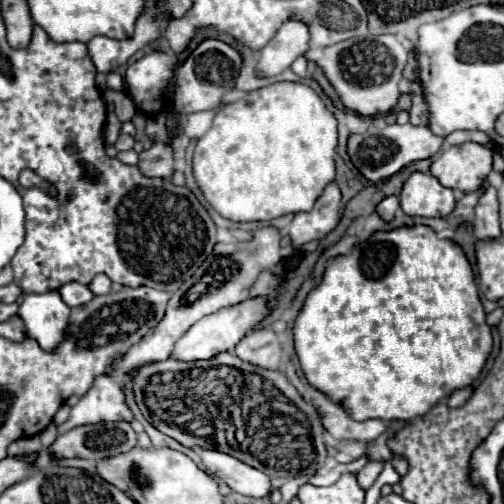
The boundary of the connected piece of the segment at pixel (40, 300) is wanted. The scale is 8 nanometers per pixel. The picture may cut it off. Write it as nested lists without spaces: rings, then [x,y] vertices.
[[[50,289],[24,295],[18,315],[26,325],[28,337],[34,337],[42,349],[52,351],[64,337],[70,307],[62,301],[58,289]]]

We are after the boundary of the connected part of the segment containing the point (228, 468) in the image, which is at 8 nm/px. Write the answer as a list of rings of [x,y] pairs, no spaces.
[[[196,447],[196,453],[200,455],[206,469],[218,479],[222,479],[234,491],[248,497],[264,497],[272,491],[270,477],[242,463],[240,459],[216,449],[202,449],[202,447]]]

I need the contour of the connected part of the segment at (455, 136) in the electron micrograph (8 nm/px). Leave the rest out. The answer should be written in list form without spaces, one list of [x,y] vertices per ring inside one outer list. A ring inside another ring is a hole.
[[[454,131],[446,137],[446,145],[460,145],[460,143],[466,143],[466,141],[476,141],[480,145],[486,145],[486,147],[492,147],[492,141],[488,139],[488,135],[484,135],[482,131]]]

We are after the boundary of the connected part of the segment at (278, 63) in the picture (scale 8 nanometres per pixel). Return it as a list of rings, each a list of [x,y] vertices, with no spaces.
[[[290,21],[284,23],[274,39],[260,51],[260,59],[256,63],[258,77],[274,77],[288,69],[300,55],[308,51],[310,31],[304,23]]]

